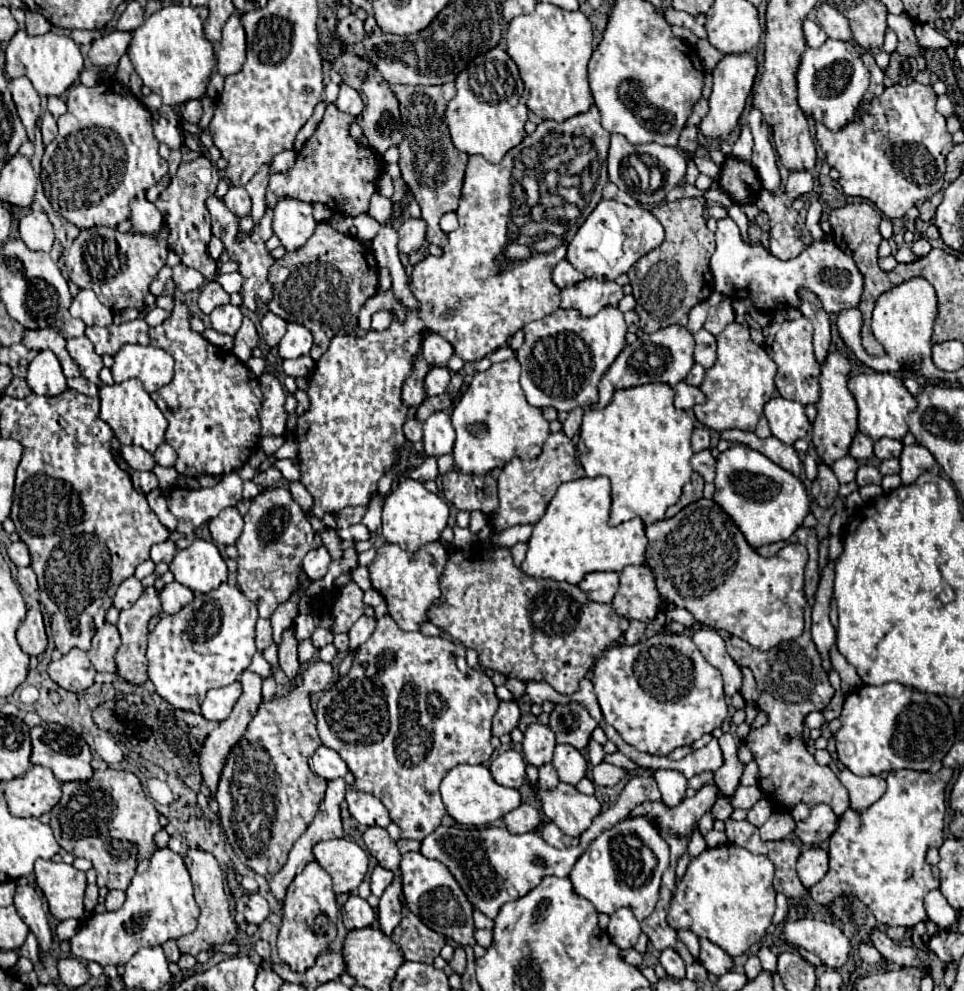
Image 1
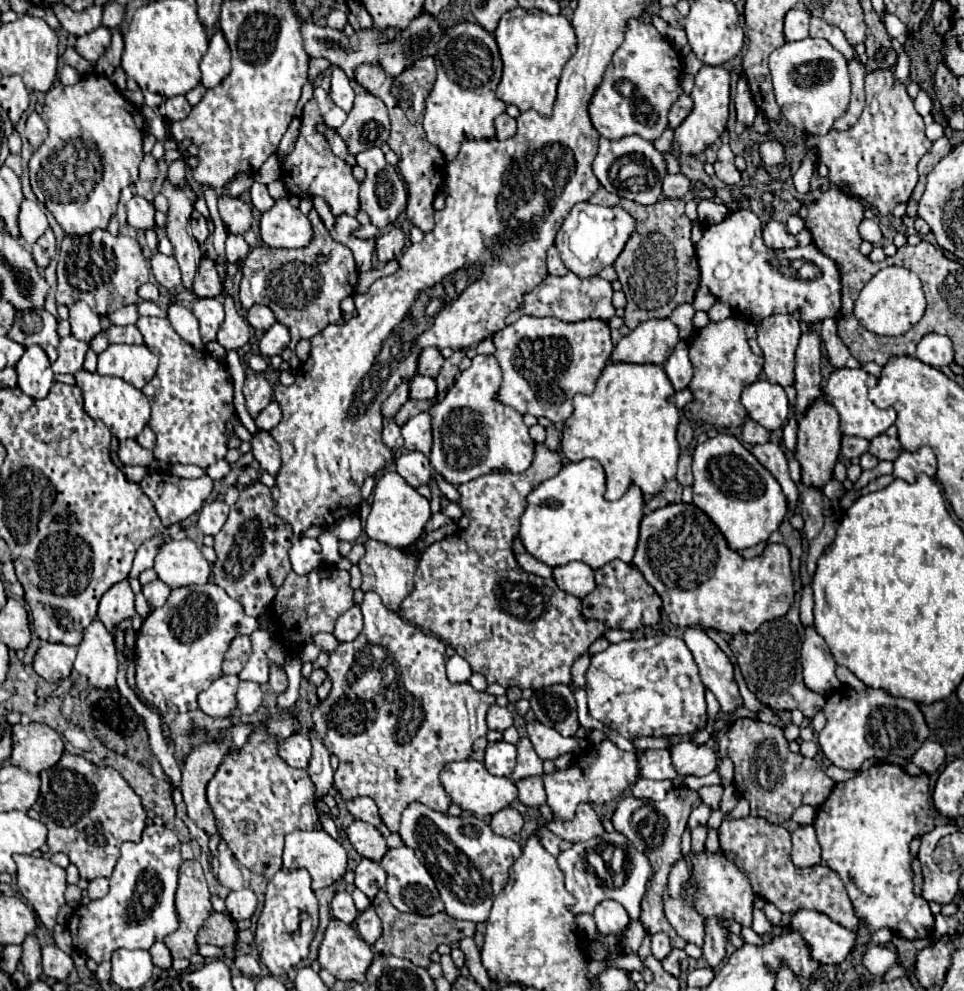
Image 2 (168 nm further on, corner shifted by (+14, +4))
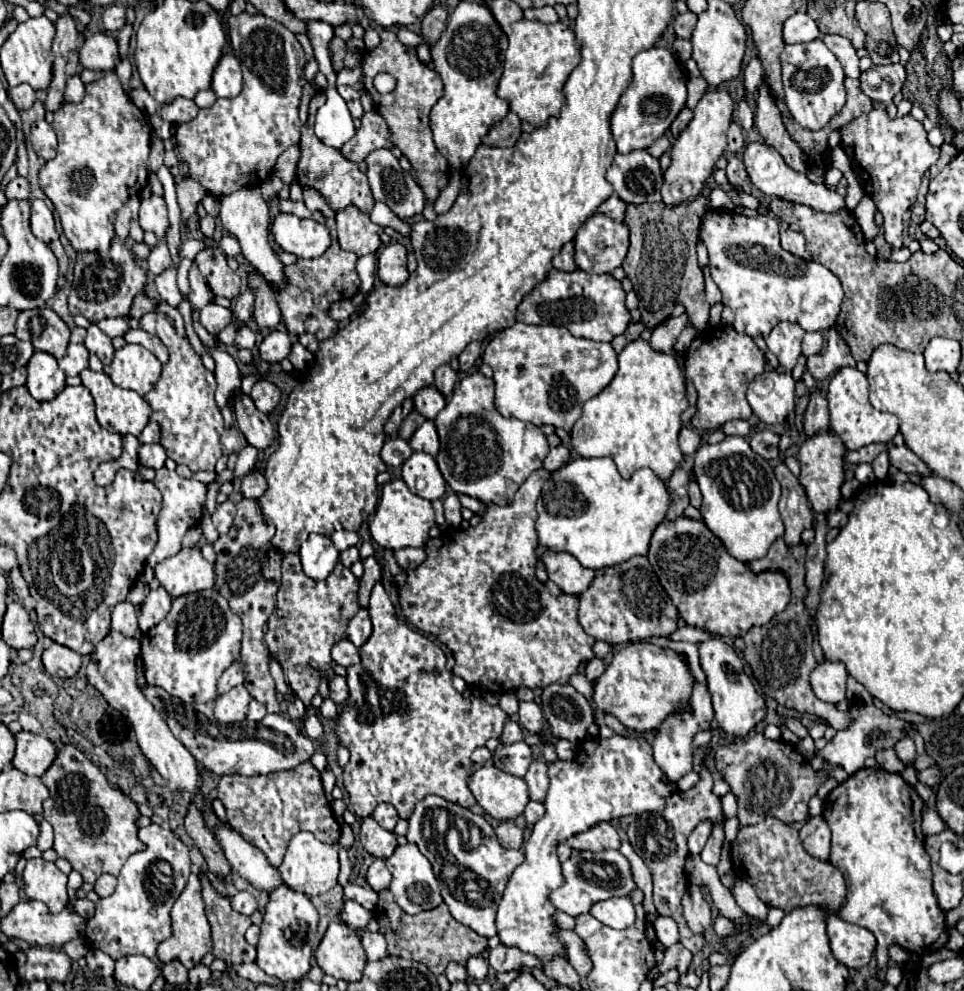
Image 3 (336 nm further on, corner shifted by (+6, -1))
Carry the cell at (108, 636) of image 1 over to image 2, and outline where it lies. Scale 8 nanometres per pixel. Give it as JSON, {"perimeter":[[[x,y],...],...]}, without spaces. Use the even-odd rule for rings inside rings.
{"perimeter":[[[94,620],[84,630],[84,638],[78,644],[74,670],[80,676],[88,678],[88,682],[94,688],[102,690],[116,688],[116,672],[118,672],[116,646],[112,634],[100,620]]]}

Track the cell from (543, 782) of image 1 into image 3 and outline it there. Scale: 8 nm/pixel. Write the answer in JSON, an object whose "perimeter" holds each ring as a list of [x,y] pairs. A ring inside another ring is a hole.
{"perimeter":[[[530,801],[530,803],[526,805],[524,817],[526,817],[526,823],[528,823],[528,825],[534,825],[538,819],[542,819],[542,817],[544,817],[544,803]]]}

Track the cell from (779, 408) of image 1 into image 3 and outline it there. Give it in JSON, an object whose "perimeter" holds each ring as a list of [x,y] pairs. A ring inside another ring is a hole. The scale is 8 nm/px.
{"perimeter":[[[770,369],[752,379],[746,391],[746,399],[762,423],[778,425],[784,423],[788,413],[794,411],[794,387],[792,375]]]}

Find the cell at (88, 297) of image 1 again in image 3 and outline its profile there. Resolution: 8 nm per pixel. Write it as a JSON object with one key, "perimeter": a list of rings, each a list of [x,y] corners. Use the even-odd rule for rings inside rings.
{"perimeter":[[[94,323],[88,327],[88,335],[86,335],[86,341],[84,341],[86,349],[90,353],[96,353],[100,357],[100,361],[104,363],[104,371],[108,373],[110,371],[110,363],[114,359],[114,347],[112,347],[112,339],[102,333]]]}

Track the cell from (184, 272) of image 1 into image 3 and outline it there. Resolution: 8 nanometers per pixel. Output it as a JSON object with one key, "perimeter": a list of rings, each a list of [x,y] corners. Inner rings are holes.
{"perimeter":[[[158,243],[156,247],[152,247],[152,253],[148,255],[148,269],[154,273],[154,275],[158,275],[158,273],[162,273],[164,269],[168,269],[170,267],[170,253],[168,253],[168,247],[166,247],[166,243]]]}

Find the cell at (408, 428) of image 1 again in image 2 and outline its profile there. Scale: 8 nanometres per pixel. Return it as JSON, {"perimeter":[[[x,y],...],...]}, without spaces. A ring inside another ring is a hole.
{"perimeter":[[[394,420],[386,422],[384,432],[382,432],[382,438],[384,438],[384,442],[386,442],[392,450],[398,450],[398,448],[404,446],[404,440],[402,440],[402,434],[400,434],[400,426],[398,426]]]}

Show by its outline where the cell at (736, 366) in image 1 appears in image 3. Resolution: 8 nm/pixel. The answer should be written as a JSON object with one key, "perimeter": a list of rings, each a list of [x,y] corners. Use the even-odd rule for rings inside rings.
{"perimeter":[[[708,327],[708,329],[704,329],[692,341],[692,345],[686,353],[686,363],[684,363],[684,375],[698,391],[698,409],[692,417],[692,425],[696,429],[706,429],[708,431],[708,429],[720,429],[726,421],[732,421],[732,419],[750,419],[752,417],[752,407],[746,401],[746,389],[748,389],[748,383],[756,375],[760,375],[764,369],[766,369],[764,353],[756,347],[752,337],[736,333],[734,327]]]}

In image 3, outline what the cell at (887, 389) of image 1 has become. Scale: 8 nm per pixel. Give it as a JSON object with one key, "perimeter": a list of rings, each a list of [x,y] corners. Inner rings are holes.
{"perimeter":[[[844,367],[832,377],[826,399],[828,399],[828,407],[830,407],[830,427],[842,439],[842,443],[848,451],[860,449],[870,443],[888,443],[898,433],[900,423],[898,423],[896,415],[876,411],[870,405],[868,379],[856,367]]]}

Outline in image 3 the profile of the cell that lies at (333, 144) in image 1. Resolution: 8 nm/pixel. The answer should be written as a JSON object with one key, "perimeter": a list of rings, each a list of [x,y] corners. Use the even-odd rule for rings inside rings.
{"perimeter":[[[318,91],[308,105],[308,121],[302,125],[302,139],[300,139],[300,161],[298,161],[298,175],[296,175],[298,183],[304,187],[314,187],[318,193],[322,193],[322,197],[334,211],[340,211],[348,205],[356,205],[364,213],[370,213],[374,207],[374,197],[372,197],[366,173],[362,173],[356,163],[344,159],[344,155],[338,149],[324,145],[314,135],[314,129],[312,129],[314,115],[316,115],[318,107],[324,103],[326,103],[326,95],[322,91]]]}

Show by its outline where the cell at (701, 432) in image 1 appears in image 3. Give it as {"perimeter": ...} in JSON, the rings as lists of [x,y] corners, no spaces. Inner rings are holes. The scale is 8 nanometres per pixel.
{"perimeter":[[[682,427],[678,441],[680,441],[680,449],[682,449],[684,455],[692,455],[698,449],[698,445],[700,445],[700,437],[688,427]]]}

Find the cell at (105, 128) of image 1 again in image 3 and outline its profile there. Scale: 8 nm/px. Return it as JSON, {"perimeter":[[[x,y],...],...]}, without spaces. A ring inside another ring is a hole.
{"perimeter":[[[106,71],[102,79],[86,85],[86,95],[80,103],[64,103],[54,113],[54,131],[58,135],[58,153],[52,161],[44,163],[40,171],[40,187],[54,203],[60,217],[62,231],[76,253],[108,251],[114,237],[114,219],[118,209],[128,199],[129,185],[138,181],[139,169],[148,167],[150,154],[150,127],[146,115],[132,103],[124,91],[116,71]]]}

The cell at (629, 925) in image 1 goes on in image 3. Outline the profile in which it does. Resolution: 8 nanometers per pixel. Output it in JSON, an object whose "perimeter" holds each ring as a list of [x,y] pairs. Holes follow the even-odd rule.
{"perimeter":[[[610,897],[590,907],[590,913],[608,927],[624,929],[634,923],[634,905],[628,897]]]}

